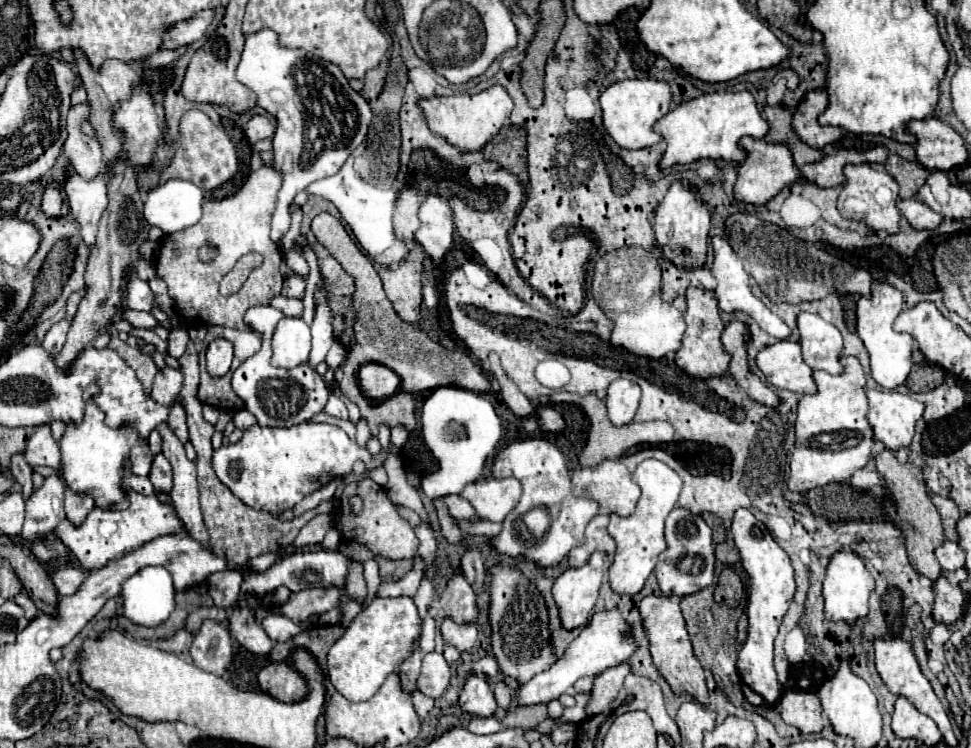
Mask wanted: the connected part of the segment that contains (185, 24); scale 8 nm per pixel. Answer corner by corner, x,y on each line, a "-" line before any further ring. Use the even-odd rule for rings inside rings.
204,9
186,21
178,21
178,23
166,27
162,31
160,49
178,49
186,43
200,39
206,33
212,17
214,17
214,9

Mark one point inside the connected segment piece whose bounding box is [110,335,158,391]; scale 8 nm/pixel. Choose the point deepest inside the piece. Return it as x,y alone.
142,363

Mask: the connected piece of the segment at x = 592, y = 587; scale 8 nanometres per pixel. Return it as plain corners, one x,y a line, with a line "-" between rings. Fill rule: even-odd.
596,551
590,555
590,561
578,569
566,569
556,581
554,581
554,587
552,587
552,595
554,595
554,601
558,605
558,611
560,611
560,621
562,621
562,627
564,629
578,629
578,627
584,627
590,619
590,613
596,605
596,599
598,599
598,591
600,591
600,585
602,585
602,579
606,575
610,567
610,557
602,551

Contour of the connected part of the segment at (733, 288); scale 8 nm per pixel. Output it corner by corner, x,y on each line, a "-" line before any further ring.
712,237
712,247
714,247
714,263
712,263
712,275
716,279
716,289
714,289
714,295
716,295
716,301
718,301
718,307
726,313
732,313
732,311
742,311
746,313
748,317
752,317
762,331
766,331
768,335
776,337
776,339
788,339
790,337
790,329
786,327
786,323
780,319
780,317
774,317
772,311
768,311
762,301
758,297
752,295
752,289
750,289
750,277
748,273
744,271
744,265
742,265
742,259
734,253
734,249
728,245
726,239
722,237

